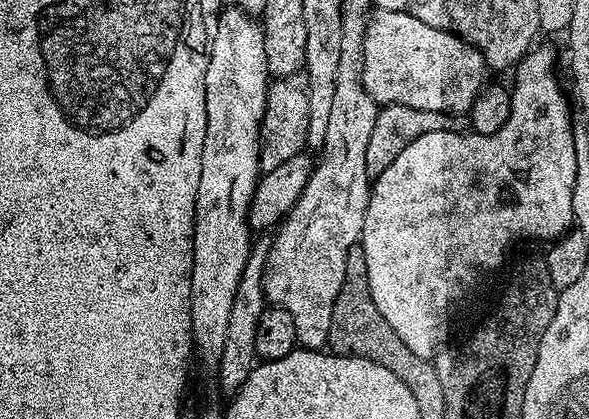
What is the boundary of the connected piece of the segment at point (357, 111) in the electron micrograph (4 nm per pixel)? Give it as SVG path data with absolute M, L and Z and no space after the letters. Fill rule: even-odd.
M347 67L340 68L337 75L337 92L333 95L333 108L329 114L329 127L327 128L327 139L325 148L322 150L323 162L316 164L311 170L311 177L307 180L307 185L303 189L302 195L297 199L297 203L291 209L291 212L283 218L274 234L275 241L270 242L271 250L267 256L267 266L263 276L263 290L267 296L268 302L272 306L289 311L293 319L293 327L297 327L297 342L305 349L322 350L329 339L329 319L333 319L333 303L337 299L337 291L341 291L341 283L345 283L345 255L349 255L349 247L353 247L363 236L363 224L365 223L365 211L371 198L372 182L367 175L367 164L365 163L365 147L367 146L367 137L373 135L373 123L377 123L377 115L380 106L376 105L374 99L363 90L363 79L358 72L350 73Z

